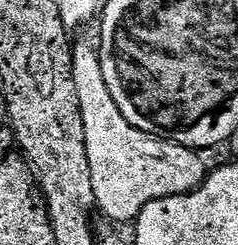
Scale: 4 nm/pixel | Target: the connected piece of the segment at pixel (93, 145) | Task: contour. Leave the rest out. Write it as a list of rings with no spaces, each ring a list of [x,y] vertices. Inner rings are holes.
[[[89,43],[73,47],[73,80],[83,117],[93,198],[100,211],[111,218],[109,220],[136,220],[151,201],[168,195],[186,195],[205,180],[207,166],[192,146],[173,137],[162,137],[152,130],[140,131],[125,116],[128,114],[115,101],[111,89],[107,89],[101,57],[94,44],[93,47]]]

